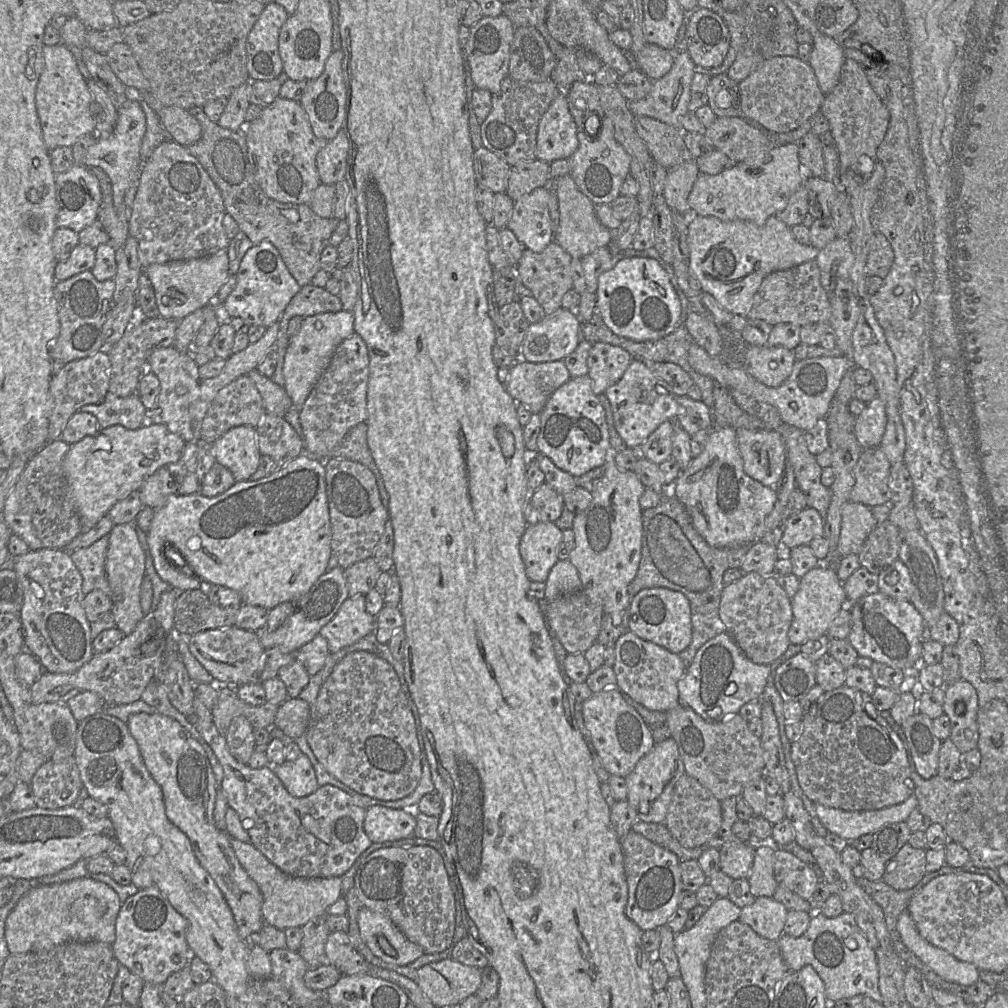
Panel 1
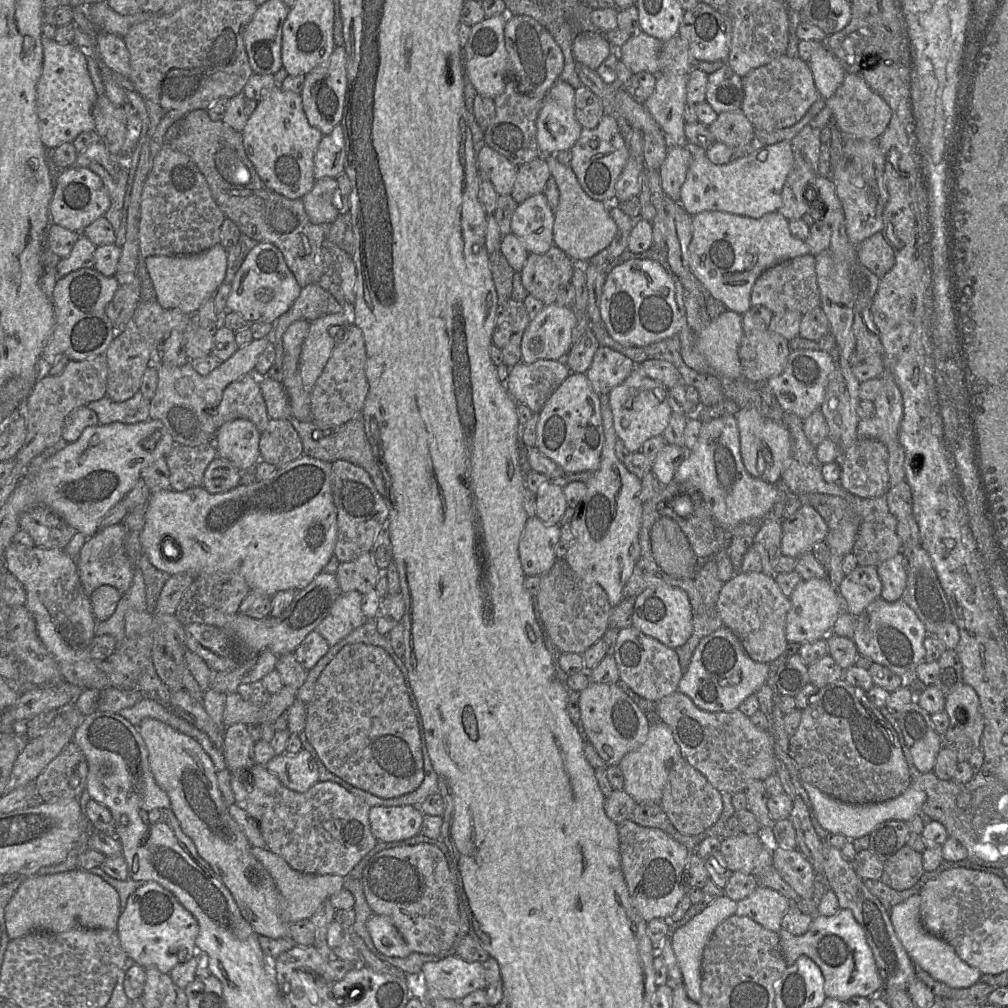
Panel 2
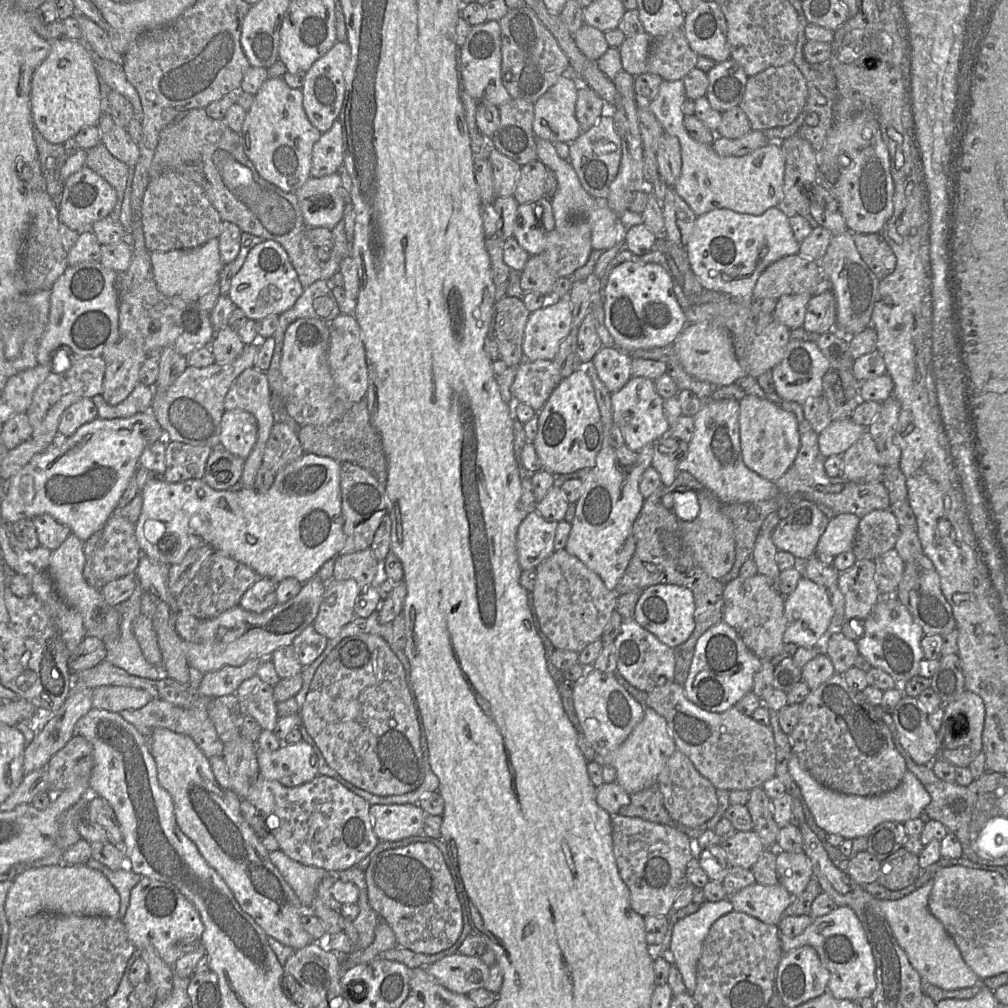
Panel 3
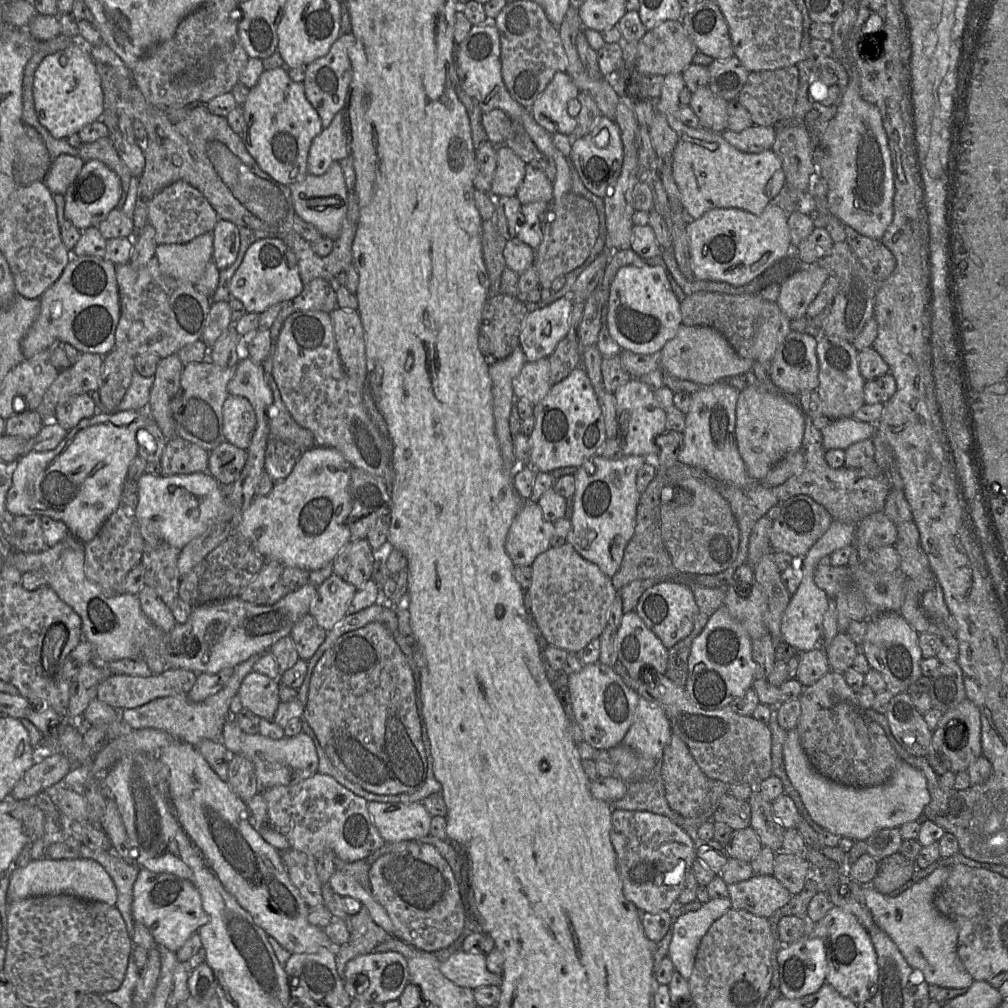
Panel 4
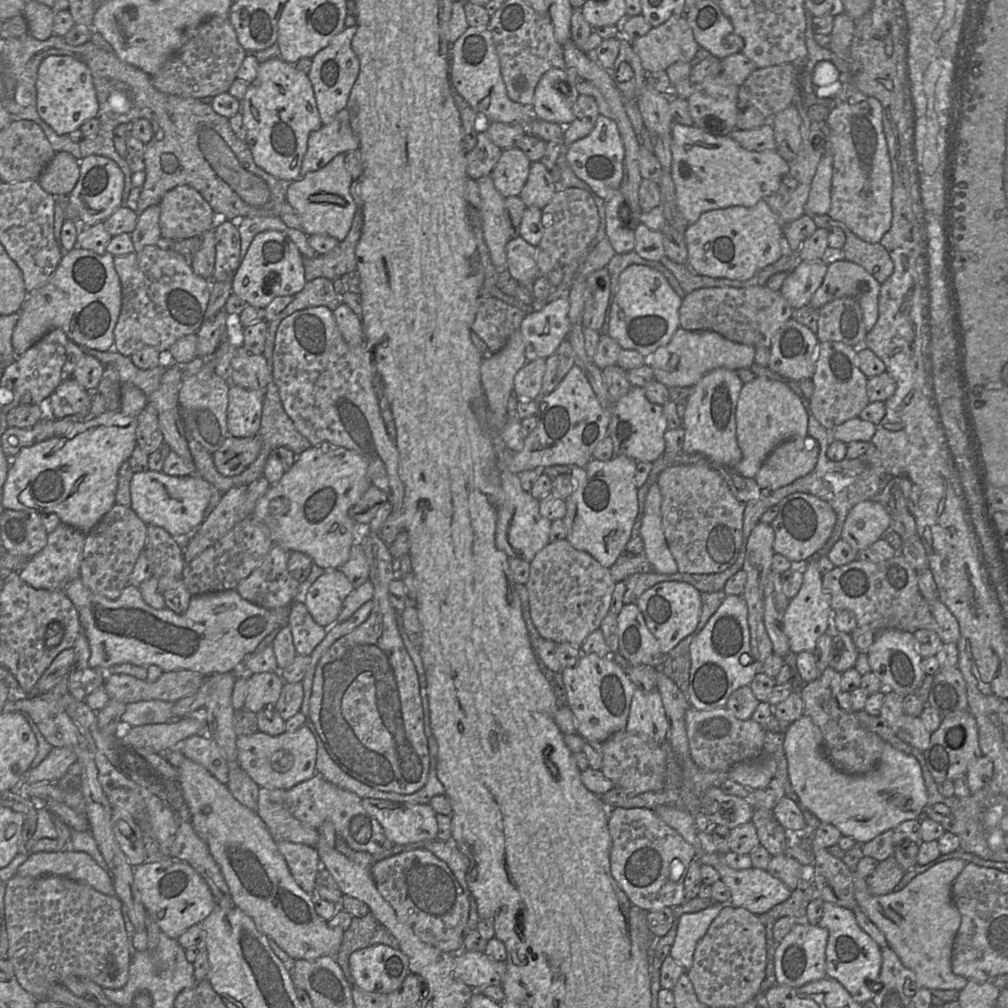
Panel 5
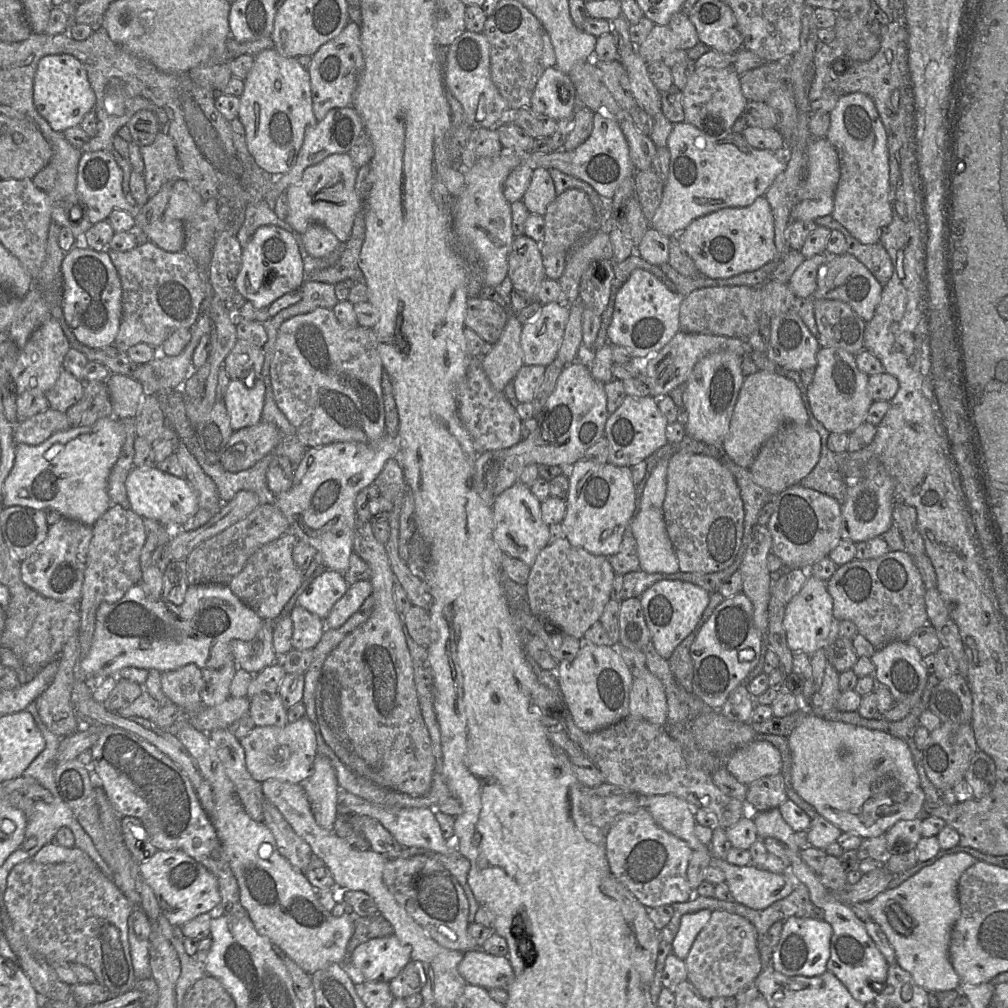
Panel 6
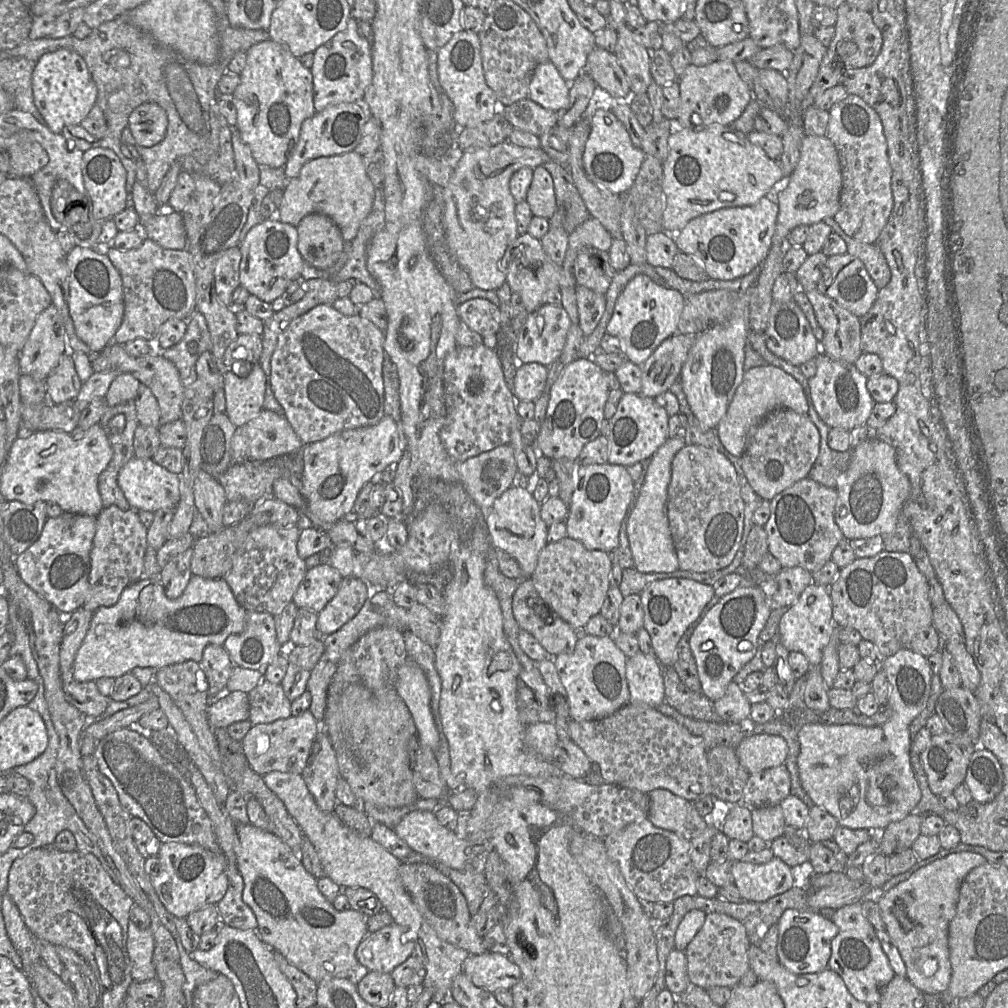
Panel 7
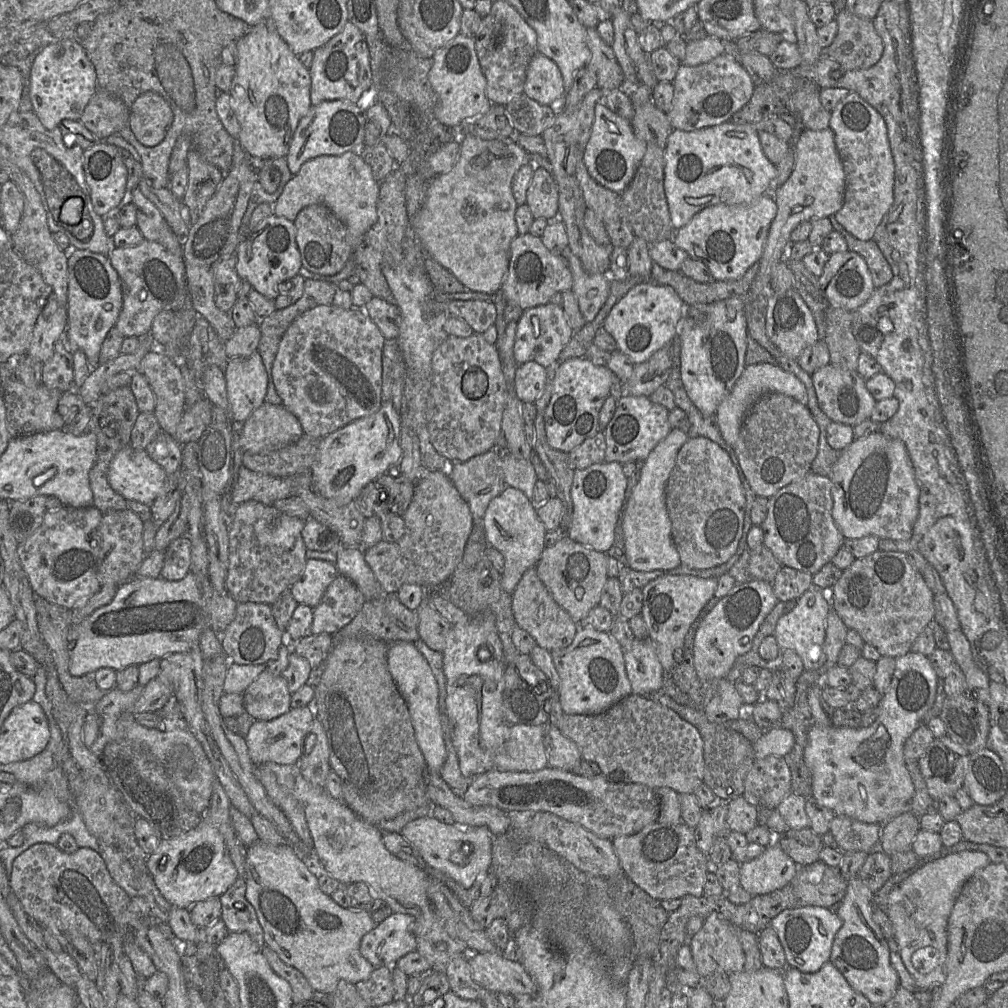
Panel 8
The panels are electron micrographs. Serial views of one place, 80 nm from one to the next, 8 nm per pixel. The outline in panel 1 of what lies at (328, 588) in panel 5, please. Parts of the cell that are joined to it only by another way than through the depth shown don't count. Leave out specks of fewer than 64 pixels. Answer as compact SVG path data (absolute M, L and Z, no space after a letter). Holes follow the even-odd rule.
M354 595L341 604L319 634L327 641L329 653L335 653L372 632L374 620L365 609L365 596Z

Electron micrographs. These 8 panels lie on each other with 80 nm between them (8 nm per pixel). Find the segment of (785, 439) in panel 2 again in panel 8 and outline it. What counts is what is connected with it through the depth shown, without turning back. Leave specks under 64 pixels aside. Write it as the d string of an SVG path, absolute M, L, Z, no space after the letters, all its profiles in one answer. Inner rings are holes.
M768 363L745 365L740 377L731 391L721 401L715 413L717 427L727 444L731 447L734 446L742 424L751 408L759 398L769 393L781 393L794 398L804 405L808 403L807 392L803 383L795 375L784 370L779 365Z

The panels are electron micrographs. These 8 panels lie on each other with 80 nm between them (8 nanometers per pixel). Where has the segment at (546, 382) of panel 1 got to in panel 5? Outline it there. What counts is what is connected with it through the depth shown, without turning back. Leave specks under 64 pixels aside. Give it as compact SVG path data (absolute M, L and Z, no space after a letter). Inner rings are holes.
M546 359L527 361L514 379L514 392L518 400L536 400L540 397L546 371Z

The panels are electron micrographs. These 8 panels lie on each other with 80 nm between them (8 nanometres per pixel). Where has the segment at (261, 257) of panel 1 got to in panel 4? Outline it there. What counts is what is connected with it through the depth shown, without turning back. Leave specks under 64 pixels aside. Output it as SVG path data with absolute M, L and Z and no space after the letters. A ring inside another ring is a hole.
M272 237L257 240L249 246L229 287L231 298L242 302L246 312L257 314L274 304L290 301L302 291L303 283L294 253L282 240Z

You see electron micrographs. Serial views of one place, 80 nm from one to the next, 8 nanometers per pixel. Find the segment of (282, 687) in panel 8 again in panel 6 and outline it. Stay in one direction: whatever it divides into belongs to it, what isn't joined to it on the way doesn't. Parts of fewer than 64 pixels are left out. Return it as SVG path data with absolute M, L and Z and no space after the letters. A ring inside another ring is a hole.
M262 692L250 698L249 715L256 726L285 726L288 710L278 692Z

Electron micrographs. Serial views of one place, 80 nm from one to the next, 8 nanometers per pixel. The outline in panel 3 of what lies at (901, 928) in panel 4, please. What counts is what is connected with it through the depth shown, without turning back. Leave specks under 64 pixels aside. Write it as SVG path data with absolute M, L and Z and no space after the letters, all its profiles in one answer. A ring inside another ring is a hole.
M931 878L907 896L898 900L878 900L878 905L899 946L905 951L909 962L921 976L921 980L926 980L945 990L971 988L982 980L966 965L953 938L943 924L931 914L928 899L933 884Z

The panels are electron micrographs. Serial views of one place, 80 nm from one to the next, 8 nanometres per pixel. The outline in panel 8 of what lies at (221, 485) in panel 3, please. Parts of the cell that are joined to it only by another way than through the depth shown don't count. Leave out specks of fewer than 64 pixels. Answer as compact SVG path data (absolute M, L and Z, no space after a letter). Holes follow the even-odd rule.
M264 402L244 422L239 441L244 452L263 454L295 443L303 433L298 418L283 404Z

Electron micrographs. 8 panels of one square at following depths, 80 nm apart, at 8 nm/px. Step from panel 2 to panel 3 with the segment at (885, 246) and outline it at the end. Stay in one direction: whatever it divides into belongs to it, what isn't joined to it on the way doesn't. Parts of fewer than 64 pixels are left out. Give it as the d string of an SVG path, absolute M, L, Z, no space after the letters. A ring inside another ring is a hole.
M880 233L852 234L862 260L879 281L894 271L895 254Z

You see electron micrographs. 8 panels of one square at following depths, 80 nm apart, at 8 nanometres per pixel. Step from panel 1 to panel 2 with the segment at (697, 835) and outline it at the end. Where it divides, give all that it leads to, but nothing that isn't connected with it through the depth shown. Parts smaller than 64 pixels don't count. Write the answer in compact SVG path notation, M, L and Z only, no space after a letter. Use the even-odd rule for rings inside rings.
M684 758L670 772L660 803L673 826L683 835L702 833L716 823L722 812L721 793Z

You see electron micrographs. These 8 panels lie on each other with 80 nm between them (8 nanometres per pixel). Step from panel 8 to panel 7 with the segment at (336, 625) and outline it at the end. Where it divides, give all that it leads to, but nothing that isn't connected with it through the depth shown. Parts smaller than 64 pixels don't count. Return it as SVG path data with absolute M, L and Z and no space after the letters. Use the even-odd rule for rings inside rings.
M356 577L341 580L335 596L317 614L320 637L336 632L362 608L369 595L369 584Z

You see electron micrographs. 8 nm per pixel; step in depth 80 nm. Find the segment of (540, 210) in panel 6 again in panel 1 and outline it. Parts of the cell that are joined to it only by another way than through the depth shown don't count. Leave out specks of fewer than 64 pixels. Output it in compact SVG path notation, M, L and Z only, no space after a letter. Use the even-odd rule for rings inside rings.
M539 159L511 167L505 193L516 201L538 187L548 186L549 169L550 164Z

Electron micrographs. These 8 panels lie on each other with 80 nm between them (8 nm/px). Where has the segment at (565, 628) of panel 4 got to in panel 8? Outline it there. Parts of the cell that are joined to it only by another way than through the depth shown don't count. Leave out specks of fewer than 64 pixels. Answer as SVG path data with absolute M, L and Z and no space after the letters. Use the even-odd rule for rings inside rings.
M567 535L550 547L545 547L536 564L536 572L554 600L579 623L600 602L607 581L608 555L572 540Z

